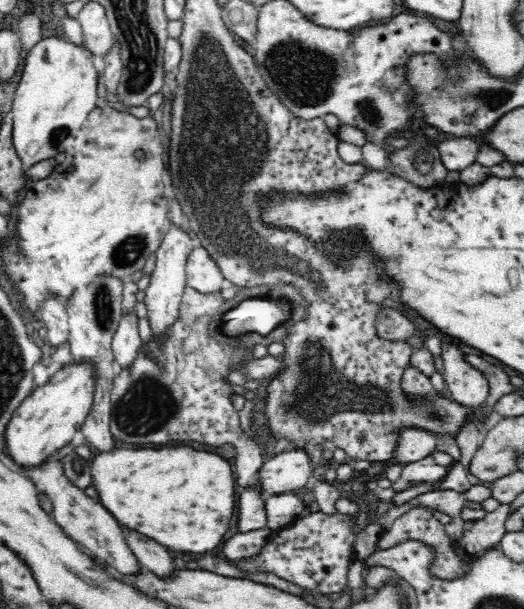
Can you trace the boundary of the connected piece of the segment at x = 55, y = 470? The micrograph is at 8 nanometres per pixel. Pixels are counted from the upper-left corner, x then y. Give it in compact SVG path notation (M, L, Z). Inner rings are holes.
M48 459L41 465L26 470L18 468L18 470L34 481L39 492L49 496L53 506L50 512L51 517L86 552L114 570L119 576L139 575L144 571L128 546L122 526L102 503L94 501L90 496L84 494L81 488L74 486L72 481L66 479L62 471L62 462Z

